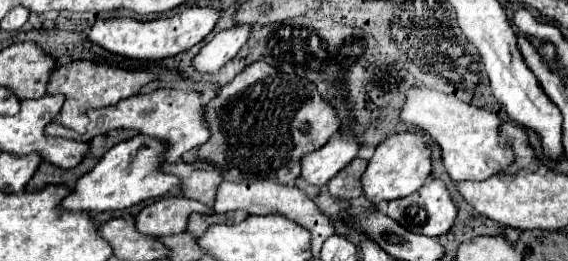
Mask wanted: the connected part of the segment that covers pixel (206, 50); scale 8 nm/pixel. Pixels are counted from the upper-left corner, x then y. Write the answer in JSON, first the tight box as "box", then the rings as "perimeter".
{"box":[192,25,250,75],"perimeter":[[[250,25],[232,27],[228,31],[214,35],[192,59],[192,67],[202,75],[214,75],[240,51],[240,47],[248,41],[248,35],[250,35]]]}

